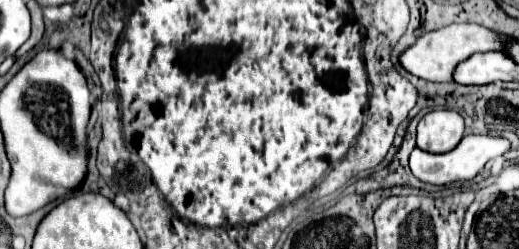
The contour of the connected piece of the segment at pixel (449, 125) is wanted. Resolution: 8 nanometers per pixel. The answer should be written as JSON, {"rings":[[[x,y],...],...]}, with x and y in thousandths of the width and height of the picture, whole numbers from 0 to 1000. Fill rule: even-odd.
{"rings":[[[830,446],[803,502],[803,590],[827,614],[861,614],[892,550],[888,462],[842,462],[869,446]]]}

